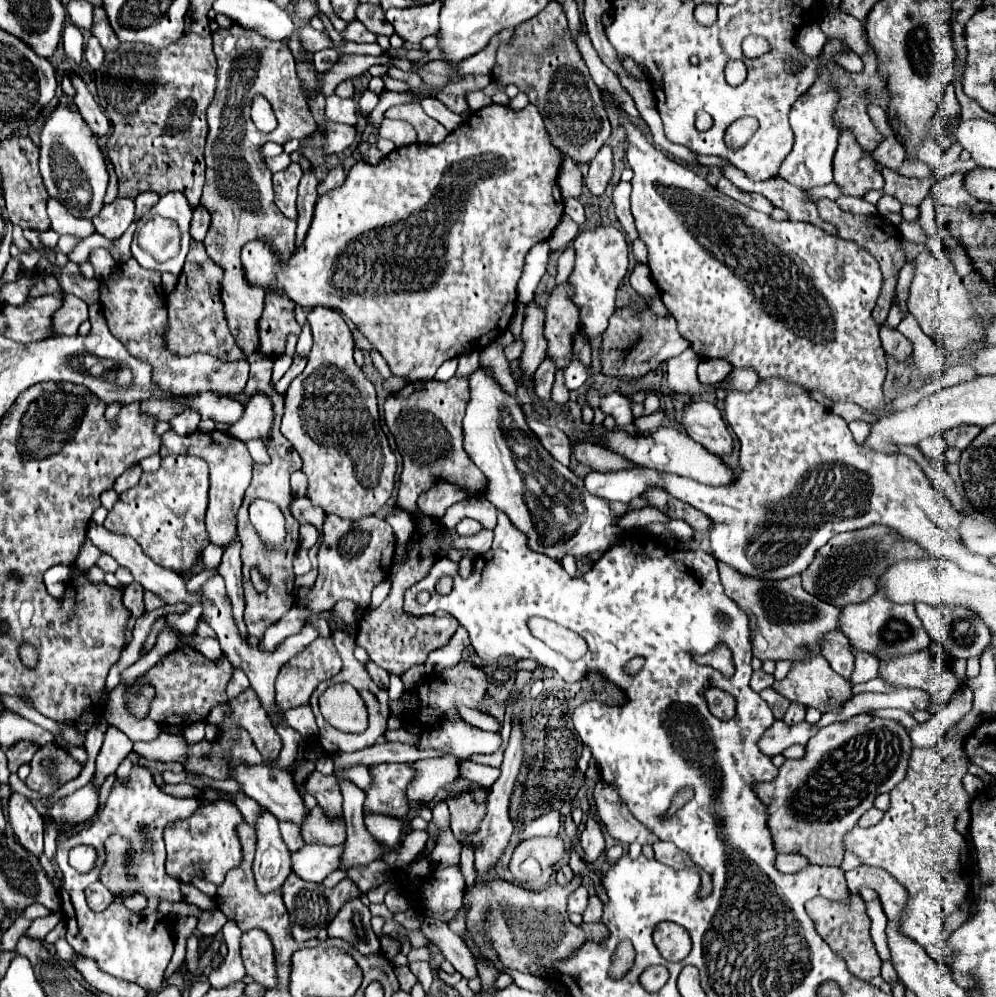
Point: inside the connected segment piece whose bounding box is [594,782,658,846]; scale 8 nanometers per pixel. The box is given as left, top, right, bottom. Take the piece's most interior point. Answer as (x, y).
(616, 818)

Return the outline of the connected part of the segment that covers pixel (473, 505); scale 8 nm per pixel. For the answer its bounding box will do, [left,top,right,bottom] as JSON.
[440,496,497,530]

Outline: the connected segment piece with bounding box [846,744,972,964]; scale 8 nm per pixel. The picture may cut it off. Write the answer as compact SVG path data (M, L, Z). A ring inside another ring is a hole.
M956 744L954 748L914 748L908 764L908 774L894 792L890 792L890 810L884 814L884 818L870 828L854 826L846 834L846 850L852 850L860 856L862 864L878 866L894 874L902 886L908 890L908 906L904 910L902 920L902 932L916 940L928 956L932 956L940 964L950 962L950 948L946 946L946 938L952 930L962 926L966 922L968 912L960 910L960 902L968 894L968 870L970 870L970 843L956 828L956 816L962 810L970 808L970 794L966 792L962 784L962 776L968 770L968 756L964 754L964 746Z

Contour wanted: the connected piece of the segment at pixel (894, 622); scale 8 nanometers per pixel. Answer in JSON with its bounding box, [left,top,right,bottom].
[840,594,930,662]

